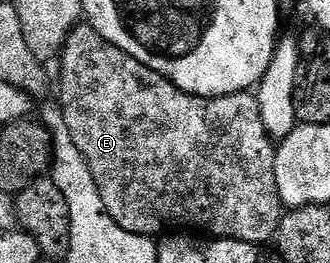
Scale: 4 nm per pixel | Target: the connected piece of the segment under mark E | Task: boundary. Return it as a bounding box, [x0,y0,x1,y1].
[59,22,283,246]

